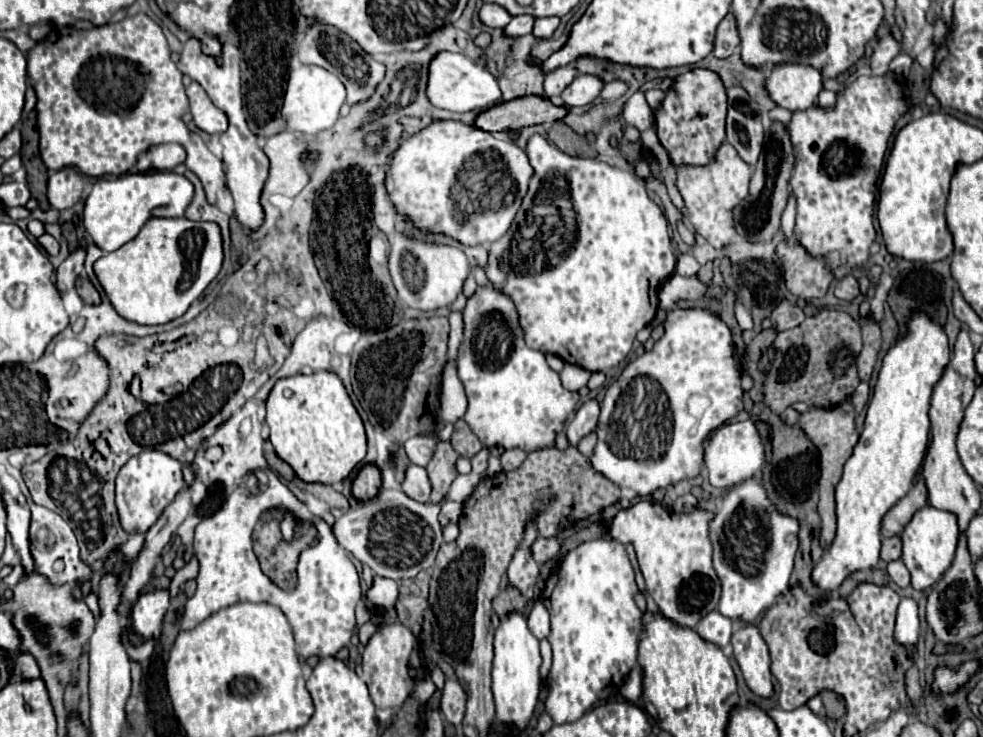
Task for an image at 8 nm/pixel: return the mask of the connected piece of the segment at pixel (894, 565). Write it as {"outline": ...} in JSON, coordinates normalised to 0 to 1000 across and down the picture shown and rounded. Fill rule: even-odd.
{"outline":[[[916,758],[903,764],[903,780],[907,783],[907,788],[914,796],[924,796],[926,794],[926,775],[922,772],[922,767]]]}

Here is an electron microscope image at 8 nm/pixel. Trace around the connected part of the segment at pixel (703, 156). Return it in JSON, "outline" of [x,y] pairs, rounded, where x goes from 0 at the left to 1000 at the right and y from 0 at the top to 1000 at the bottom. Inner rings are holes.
{"outline":[[[704,94],[688,104],[688,113],[680,121],[673,142],[667,151],[669,186],[678,205],[682,208],[684,221],[694,224],[716,224],[720,221],[732,194],[739,186],[739,121],[732,104],[720,94]]]}

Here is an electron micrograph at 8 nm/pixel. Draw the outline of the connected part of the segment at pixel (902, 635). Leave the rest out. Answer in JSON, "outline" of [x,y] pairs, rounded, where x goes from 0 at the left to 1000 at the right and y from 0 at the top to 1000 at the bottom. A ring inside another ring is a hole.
{"outline":[[[918,813],[914,821],[909,867],[920,878],[934,875],[934,824],[928,813]]]}

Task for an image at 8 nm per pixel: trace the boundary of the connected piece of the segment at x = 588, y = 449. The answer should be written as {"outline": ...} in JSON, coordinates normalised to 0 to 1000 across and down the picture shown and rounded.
{"outline":[[[600,588],[600,590],[596,590],[596,593],[590,596],[590,601],[588,601],[588,612],[590,612],[592,617],[600,620],[602,612],[604,612],[604,604],[606,604],[606,588]]]}

